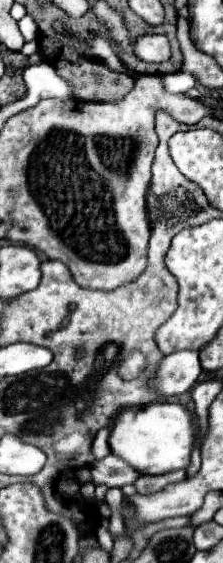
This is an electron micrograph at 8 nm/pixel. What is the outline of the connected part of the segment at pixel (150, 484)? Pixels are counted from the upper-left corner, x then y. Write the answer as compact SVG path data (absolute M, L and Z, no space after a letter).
M173 471L173 473L165 473L165 475L157 475L157 477L151 477L151 475L143 475L135 481L135 487L141 495L151 495L151 493L157 493L161 489L165 489L167 485L171 483L179 483L181 481L181 473L185 471Z

